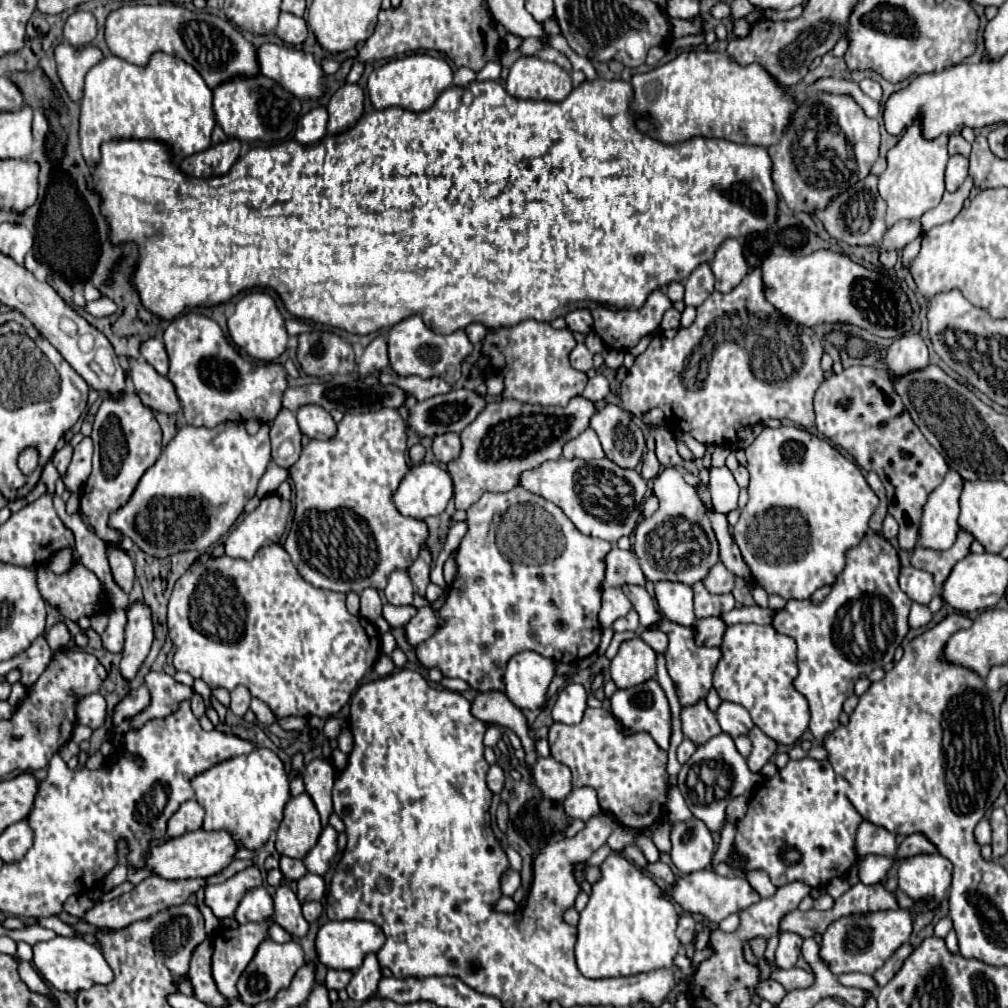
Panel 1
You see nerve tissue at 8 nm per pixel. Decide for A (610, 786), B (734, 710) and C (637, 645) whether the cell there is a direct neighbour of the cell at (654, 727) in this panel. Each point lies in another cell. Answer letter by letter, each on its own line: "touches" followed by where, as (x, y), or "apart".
A: touches (635, 732)
B: apart
C: touches (636, 684)

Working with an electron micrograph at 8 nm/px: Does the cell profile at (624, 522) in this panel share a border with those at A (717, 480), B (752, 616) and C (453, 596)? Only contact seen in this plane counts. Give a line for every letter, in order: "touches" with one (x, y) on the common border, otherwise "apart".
A: apart
B: apart
C: touches (565, 515)

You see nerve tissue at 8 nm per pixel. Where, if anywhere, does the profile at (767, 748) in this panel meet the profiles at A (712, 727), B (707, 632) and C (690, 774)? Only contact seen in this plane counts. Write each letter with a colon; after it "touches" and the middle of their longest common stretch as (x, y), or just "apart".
A: apart
B: apart
C: touches (749, 768)

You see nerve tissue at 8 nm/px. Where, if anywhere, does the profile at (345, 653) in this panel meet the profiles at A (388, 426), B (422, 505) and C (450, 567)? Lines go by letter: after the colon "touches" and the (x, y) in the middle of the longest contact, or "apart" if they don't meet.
A: touches (304, 578)
B: apart
C: apart

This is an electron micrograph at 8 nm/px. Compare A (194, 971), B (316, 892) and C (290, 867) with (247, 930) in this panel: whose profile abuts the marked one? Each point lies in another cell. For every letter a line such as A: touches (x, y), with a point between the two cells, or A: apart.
A: touches (212, 975)
B: apart
C: apart

